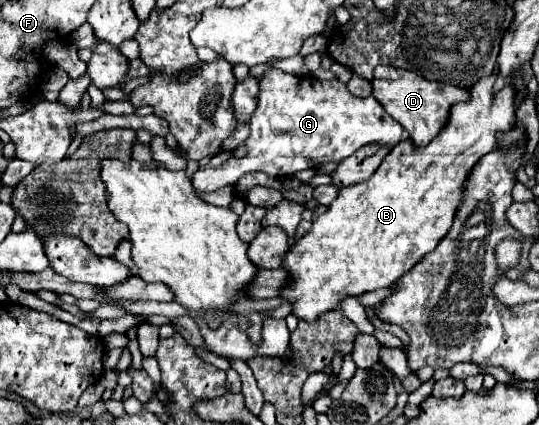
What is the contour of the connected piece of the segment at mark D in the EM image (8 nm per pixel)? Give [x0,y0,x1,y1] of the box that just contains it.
[373,65,469,147]

